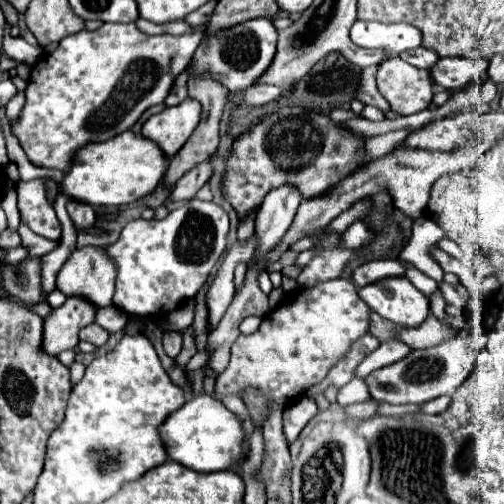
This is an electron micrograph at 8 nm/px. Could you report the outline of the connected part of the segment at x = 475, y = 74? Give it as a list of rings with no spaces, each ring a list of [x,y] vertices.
[[[442,57],[436,67],[430,67],[432,81],[446,87],[458,89],[468,83],[478,83],[478,77],[486,73],[488,61],[480,59],[464,59],[464,57]]]

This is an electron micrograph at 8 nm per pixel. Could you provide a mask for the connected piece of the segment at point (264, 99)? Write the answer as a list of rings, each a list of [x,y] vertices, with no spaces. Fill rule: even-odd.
[[[256,83],[242,91],[242,99],[246,105],[266,105],[268,101],[274,101],[280,95],[280,87],[272,87],[266,83]]]

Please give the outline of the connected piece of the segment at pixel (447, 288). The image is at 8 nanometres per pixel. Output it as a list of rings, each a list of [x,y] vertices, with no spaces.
[[[440,283],[440,289],[442,289],[442,295],[446,299],[446,303],[450,305],[456,305],[460,309],[464,309],[468,305],[468,289],[458,283],[458,285],[448,285],[448,283]]]

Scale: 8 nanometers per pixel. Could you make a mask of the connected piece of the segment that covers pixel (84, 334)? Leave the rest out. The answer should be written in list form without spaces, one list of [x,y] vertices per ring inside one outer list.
[[[92,323],[80,331],[80,341],[88,341],[96,347],[102,347],[108,341],[108,337],[110,337],[110,333],[106,329],[102,329],[98,323]]]

